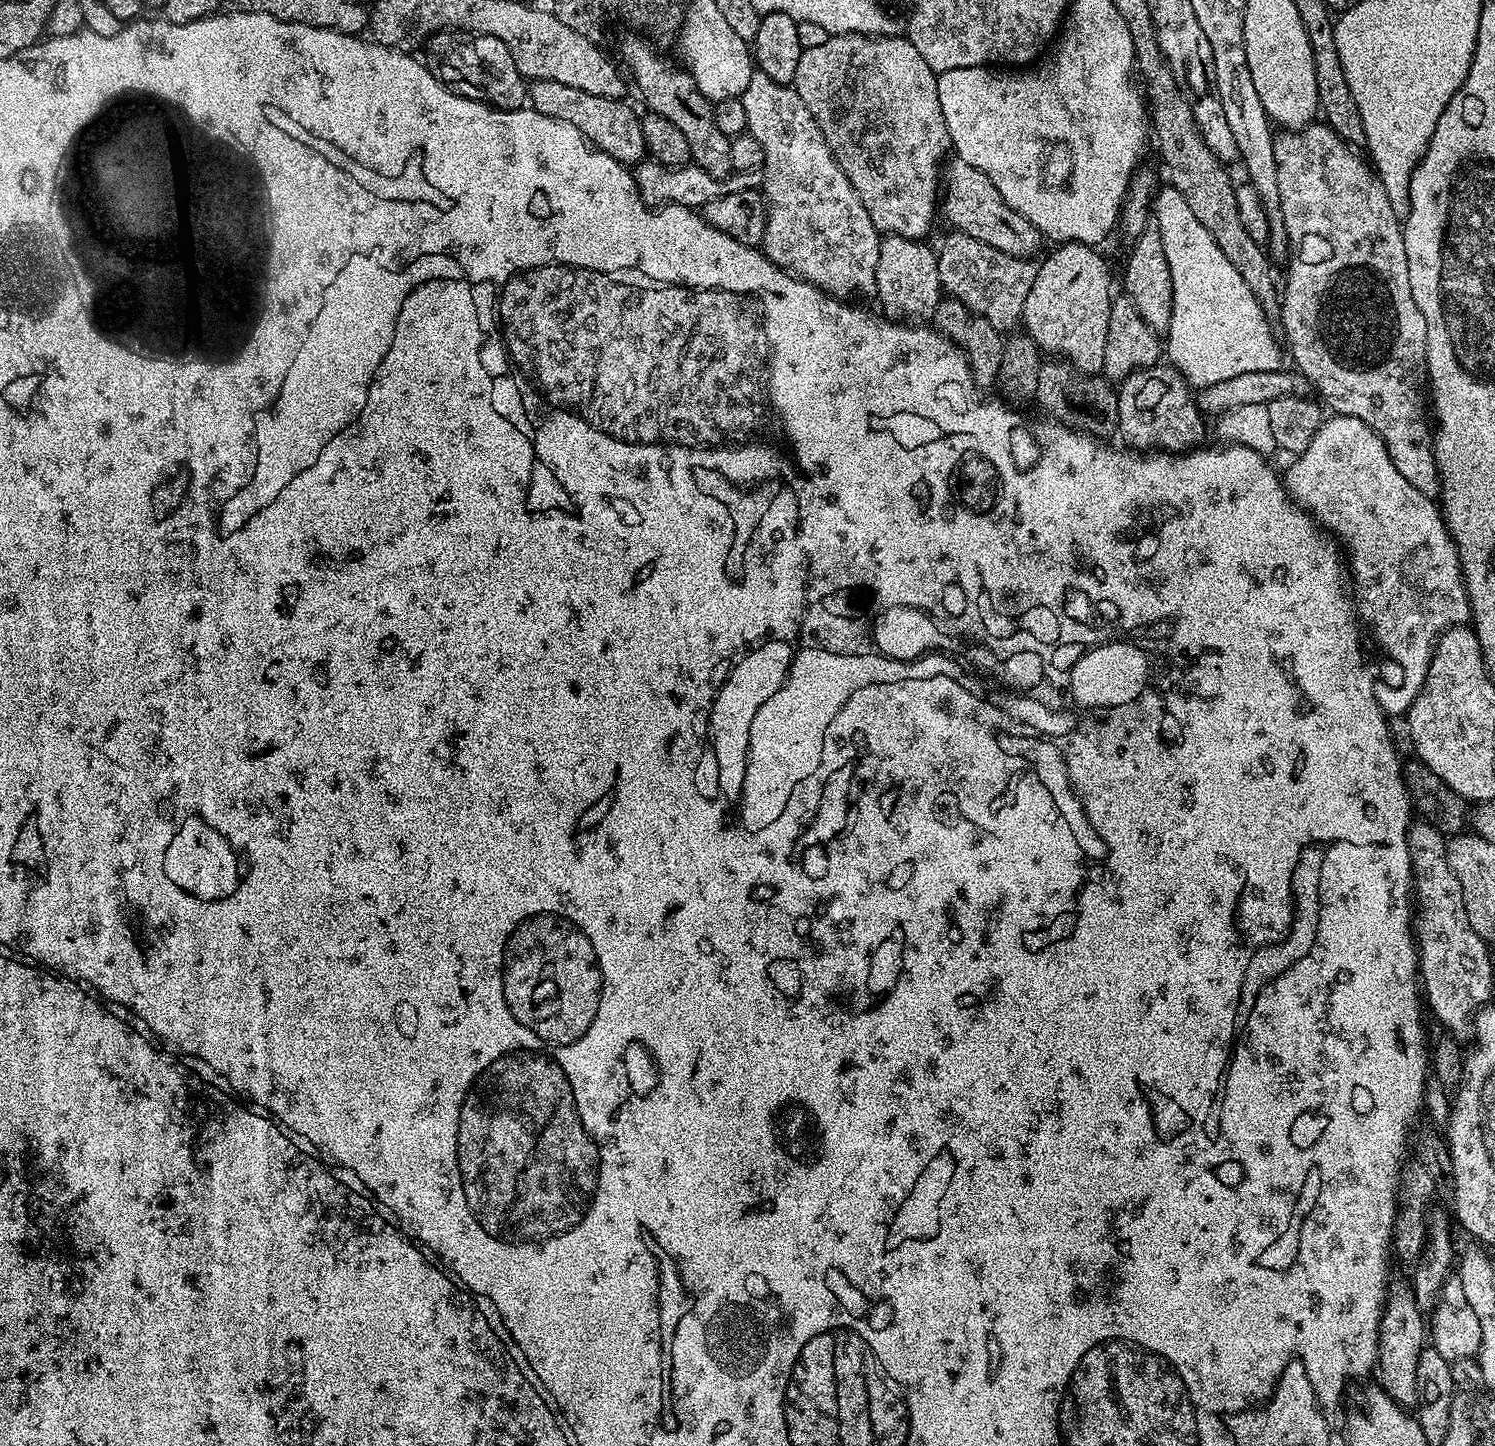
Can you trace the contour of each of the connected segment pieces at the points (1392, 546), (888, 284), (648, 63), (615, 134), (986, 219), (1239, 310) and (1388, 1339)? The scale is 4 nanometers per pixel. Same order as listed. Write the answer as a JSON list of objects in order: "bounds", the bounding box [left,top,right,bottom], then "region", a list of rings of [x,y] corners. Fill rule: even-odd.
[{"bounds":[1282,415,1472,717],"region":[[[1329,415],[1304,452],[1292,462],[1288,473],[1285,471],[1282,476],[1284,489],[1342,545],[1350,565],[1351,579],[1352,576],[1356,579],[1354,607],[1359,619],[1372,623],[1377,642],[1390,655],[1400,656],[1400,684],[1379,685],[1376,688],[1376,701],[1385,716],[1403,717],[1420,693],[1439,636],[1450,627],[1467,625],[1472,619],[1472,607],[1468,592],[1464,589],[1464,575],[1460,569],[1456,543],[1448,534],[1448,526],[1444,523],[1437,501],[1414,490],[1414,486],[1410,486],[1410,482],[1398,474],[1394,462],[1390,462],[1390,454],[1382,438],[1358,418]]]},{"bounds":[875,235,942,318],"region":[[[885,235],[880,241],[876,267],[875,299],[880,299],[883,315],[888,318],[935,317],[942,299],[938,278],[937,249],[924,240]]]},{"bounds":[622,37,733,180],"region":[[[637,37],[628,39],[622,46],[622,52],[629,70],[632,71],[633,78],[636,79],[637,86],[640,87],[641,94],[644,95],[645,102],[648,103],[647,111],[662,114],[662,118],[670,118],[670,122],[674,122],[674,126],[678,126],[678,130],[682,130],[686,142],[690,142],[693,164],[706,170],[706,174],[714,174],[714,178],[719,180],[731,176],[733,173],[730,162],[732,137],[722,134],[722,130],[718,130],[718,122],[714,122],[713,101],[704,97],[691,74],[675,59],[673,59],[674,61],[667,60],[662,53],[655,52],[651,48],[653,45],[647,39]]]},{"bounds":[528,80,648,166],"region":[[[549,80],[531,81],[528,98],[535,112],[558,118],[558,122],[570,122],[587,138],[589,144],[598,152],[610,154],[620,164],[635,166],[645,159],[648,147],[642,134],[641,117],[624,100],[598,98],[598,94],[586,94],[574,86],[562,86],[562,82]]]},{"bounds":[942,158,1046,260],"region":[[[959,158],[949,159],[942,168],[942,216],[952,223],[955,231],[964,232],[978,242],[986,242],[986,246],[994,246],[994,250],[1002,250],[1023,260],[1039,257],[1040,247],[1046,244],[1045,237],[1030,221],[1006,206],[994,182],[990,182],[982,170]]]},{"bounds":[1152,184,1282,390],"region":[[[1166,184],[1157,191],[1153,197],[1152,218],[1159,228],[1160,241],[1170,266],[1171,288],[1174,290],[1171,322],[1166,333],[1166,356],[1169,363],[1183,374],[1191,387],[1198,390],[1246,372],[1279,369],[1282,364],[1282,348],[1276,342],[1270,318],[1243,281],[1242,274],[1234,269],[1234,264],[1222,253],[1214,236],[1198,221],[1190,204],[1176,187]]]},{"bounds":[1376,1283,1426,1406],"region":[[[1389,1283],[1380,1319],[1380,1349],[1376,1355],[1379,1385],[1393,1402],[1401,1406],[1416,1404],[1418,1390],[1418,1358],[1426,1346],[1426,1318],[1416,1305],[1416,1294],[1407,1283]],[[1424,1320],[1424,1322],[1423,1322]]]}]

